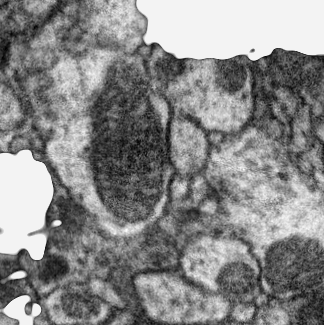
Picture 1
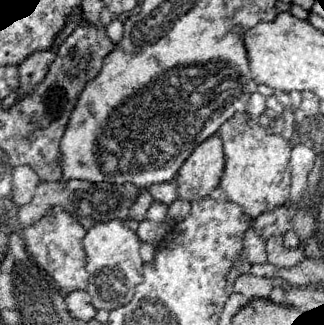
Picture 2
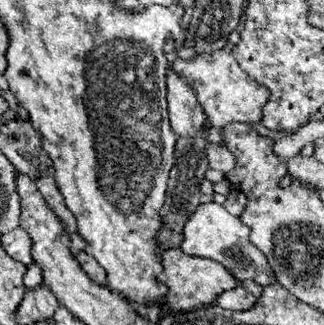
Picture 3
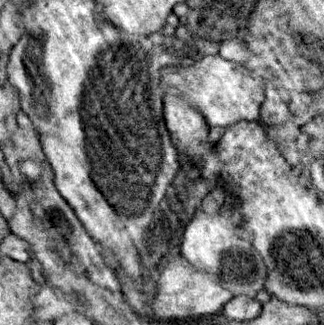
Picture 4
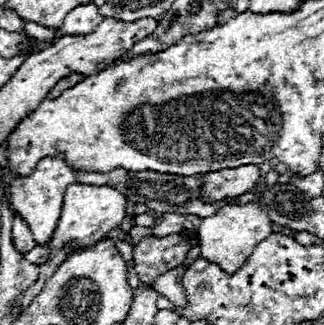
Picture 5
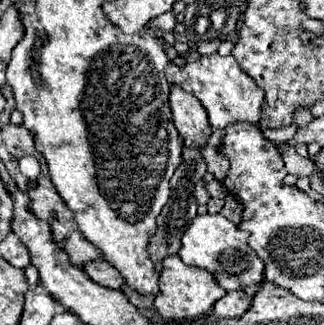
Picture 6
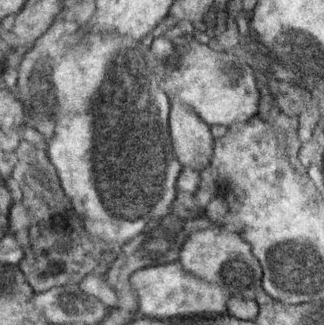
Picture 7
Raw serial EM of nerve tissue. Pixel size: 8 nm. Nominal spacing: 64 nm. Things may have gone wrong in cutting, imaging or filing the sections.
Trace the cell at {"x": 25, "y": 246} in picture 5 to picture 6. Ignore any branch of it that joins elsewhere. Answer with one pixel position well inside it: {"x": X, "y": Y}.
{"x": 234, "y": 304}

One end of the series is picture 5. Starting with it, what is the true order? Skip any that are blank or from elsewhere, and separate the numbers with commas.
5, 3, 6, 4, 2, 7, 1

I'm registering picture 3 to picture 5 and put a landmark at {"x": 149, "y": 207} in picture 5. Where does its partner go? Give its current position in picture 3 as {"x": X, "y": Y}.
{"x": 208, "y": 175}

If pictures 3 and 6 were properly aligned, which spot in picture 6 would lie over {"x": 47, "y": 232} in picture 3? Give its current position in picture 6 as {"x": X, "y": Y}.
{"x": 46, "y": 237}

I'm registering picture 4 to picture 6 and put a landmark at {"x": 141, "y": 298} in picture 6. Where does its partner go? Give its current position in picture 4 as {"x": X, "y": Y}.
{"x": 140, "y": 298}

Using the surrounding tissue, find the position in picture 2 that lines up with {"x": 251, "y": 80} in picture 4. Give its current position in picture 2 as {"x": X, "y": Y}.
{"x": 281, "y": 188}

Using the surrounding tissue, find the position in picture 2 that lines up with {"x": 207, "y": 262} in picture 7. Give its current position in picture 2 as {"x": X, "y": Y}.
{"x": 97, "y": 253}

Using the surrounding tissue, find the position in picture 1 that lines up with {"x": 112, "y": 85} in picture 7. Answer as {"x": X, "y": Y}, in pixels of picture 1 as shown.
{"x": 111, "y": 89}

